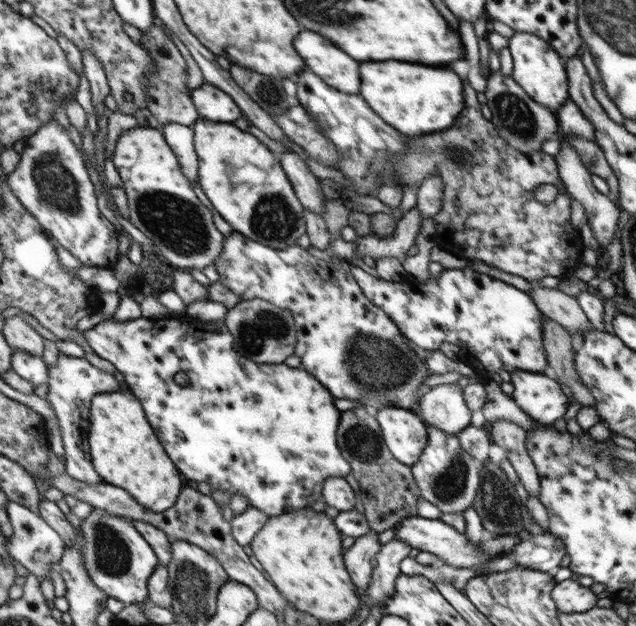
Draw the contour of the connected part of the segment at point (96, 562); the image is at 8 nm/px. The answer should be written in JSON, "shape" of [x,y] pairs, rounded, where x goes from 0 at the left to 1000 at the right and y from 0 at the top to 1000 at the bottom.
{"shape":[[[145,812],[145,819],[135,829],[126,831],[126,850],[132,858],[132,907],[148,933],[171,954],[197,965],[228,962],[234,950],[233,925],[250,896],[242,879],[208,835],[200,827]]]}

